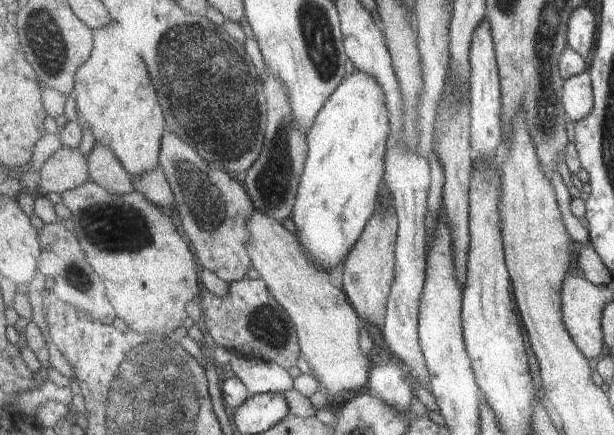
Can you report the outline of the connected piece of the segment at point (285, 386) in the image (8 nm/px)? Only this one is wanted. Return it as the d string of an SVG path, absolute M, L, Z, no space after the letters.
M232 353L229 363L234 375L247 385L252 396L270 392L285 394L295 389L295 379L277 363L240 353Z

